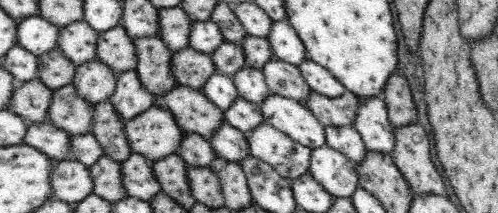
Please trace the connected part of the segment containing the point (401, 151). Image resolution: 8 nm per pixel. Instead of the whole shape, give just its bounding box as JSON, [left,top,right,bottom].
[392,123,446,195]

